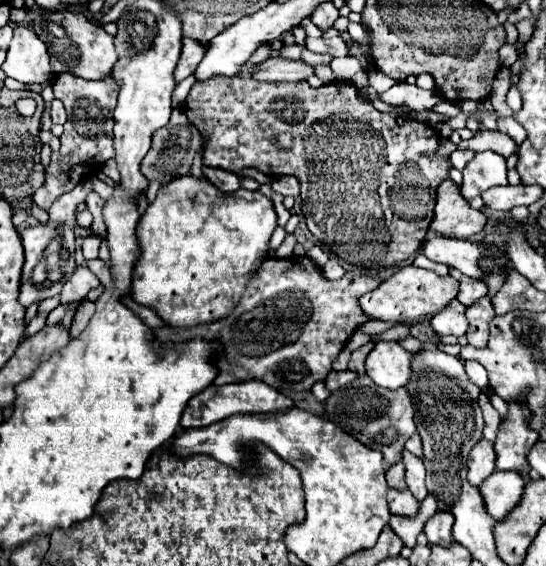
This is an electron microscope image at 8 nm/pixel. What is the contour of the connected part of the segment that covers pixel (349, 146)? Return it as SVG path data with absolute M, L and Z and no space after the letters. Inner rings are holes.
M269 43L261 45L261 49L253 53L237 77L213 77L213 81L201 81L201 85L195 83L191 87L185 99L185 115L199 129L199 133L207 137L203 145L203 165L231 173L253 167L269 177L293 175L301 183L303 213L309 231L335 257L349 265L373 271L405 265L427 235L429 221L433 219L435 189L443 179L447 179L447 159L425 157L435 153L439 133L427 123L407 121L399 125L397 119L407 117L405 111L381 113L359 95L357 87L349 83L329 83L319 89L311 89L307 81L257 81L253 73L259 63L269 59L271 51L273 49ZM281 131L295 135L291 151L281 151L273 145L271 137Z

